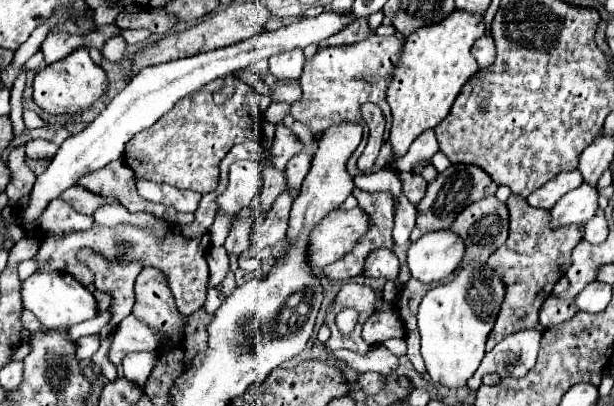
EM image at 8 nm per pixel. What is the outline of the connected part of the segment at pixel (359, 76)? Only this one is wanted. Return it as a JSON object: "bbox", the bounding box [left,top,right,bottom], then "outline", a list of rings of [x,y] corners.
{"bbox":[289,33,405,175],"outline":[[[371,33],[365,41],[355,43],[355,45],[319,49],[303,65],[303,75],[299,77],[299,85],[301,85],[303,95],[299,101],[291,103],[289,113],[297,121],[311,127],[311,131],[315,135],[319,135],[327,127],[337,125],[341,121],[353,121],[353,123],[360,124],[364,129],[363,138],[347,163],[347,169],[351,175],[357,175],[357,171],[359,171],[357,159],[359,159],[368,139],[368,127],[360,112],[363,103],[379,105],[383,115],[385,115],[387,125],[391,123],[391,111],[389,111],[389,105],[385,101],[385,91],[387,91],[387,85],[391,81],[393,67],[399,59],[403,43],[405,43],[405,37],[401,33],[395,33],[391,37],[379,37],[379,35]]]}

